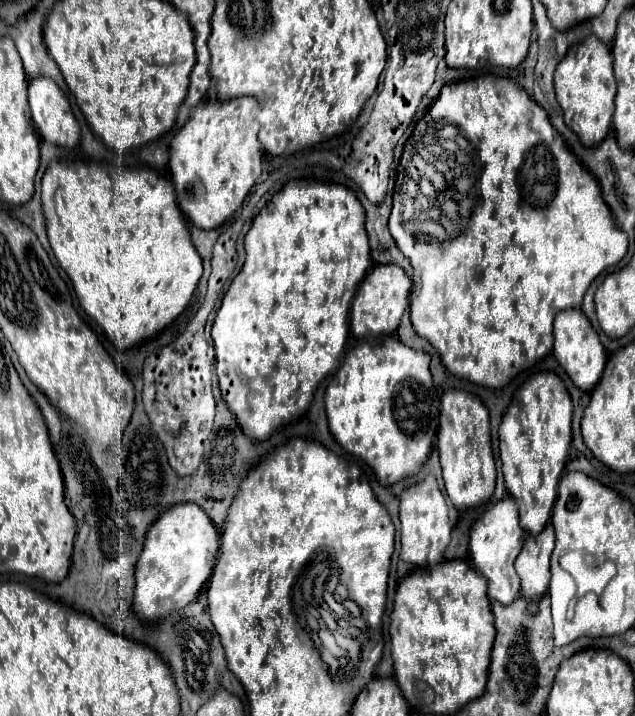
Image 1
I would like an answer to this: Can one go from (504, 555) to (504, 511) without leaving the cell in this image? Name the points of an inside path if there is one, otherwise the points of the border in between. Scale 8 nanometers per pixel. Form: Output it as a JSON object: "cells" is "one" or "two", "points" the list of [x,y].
{"cells":"one","points":[[500,542]]}

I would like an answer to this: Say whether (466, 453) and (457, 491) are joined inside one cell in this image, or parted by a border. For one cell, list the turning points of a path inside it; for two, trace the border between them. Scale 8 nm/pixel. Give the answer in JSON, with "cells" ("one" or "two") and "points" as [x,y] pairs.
{"cells":"one","points":[[459,459]]}

